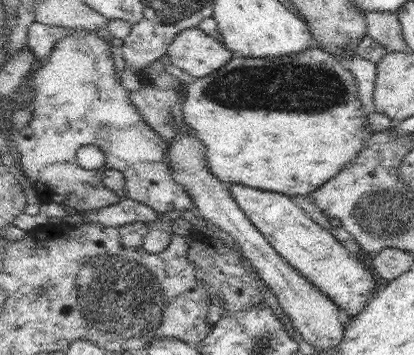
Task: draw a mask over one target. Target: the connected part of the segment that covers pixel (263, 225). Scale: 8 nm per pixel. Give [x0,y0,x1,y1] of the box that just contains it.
[231,184,375,318]

